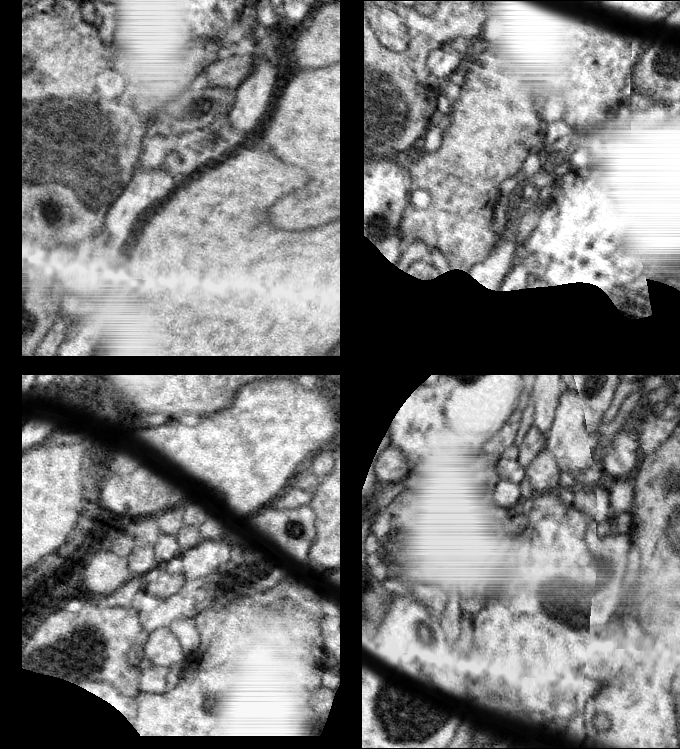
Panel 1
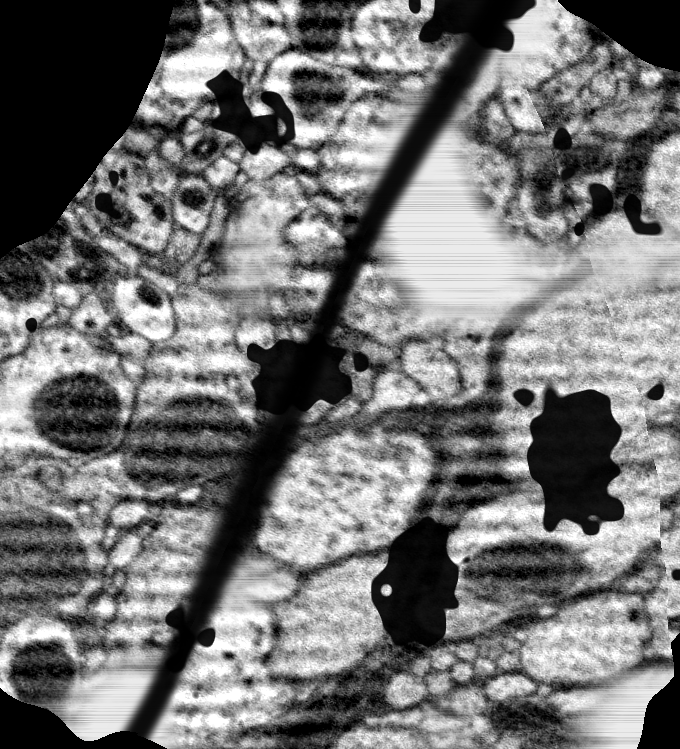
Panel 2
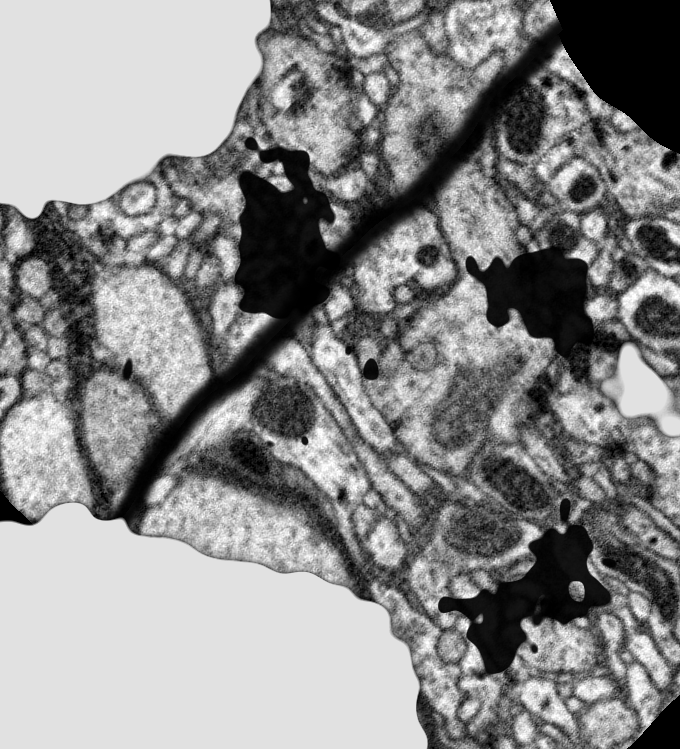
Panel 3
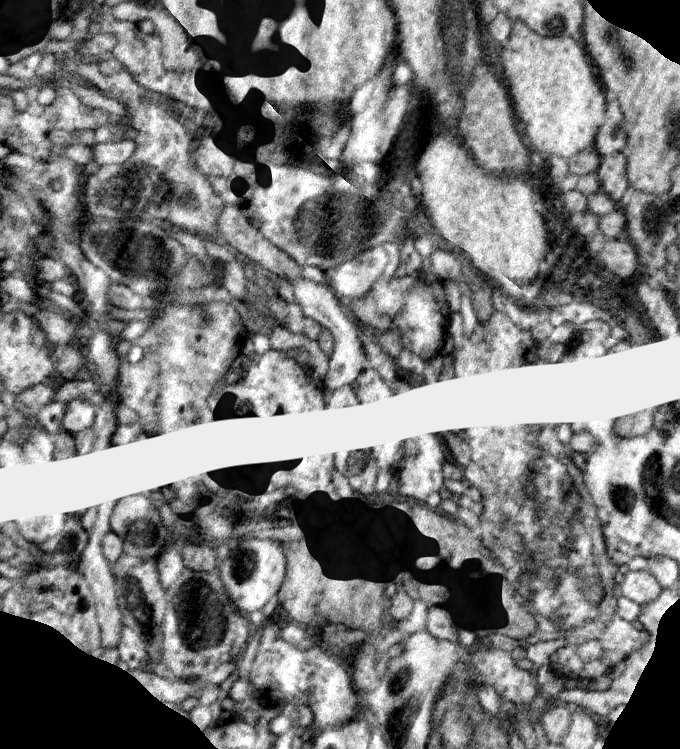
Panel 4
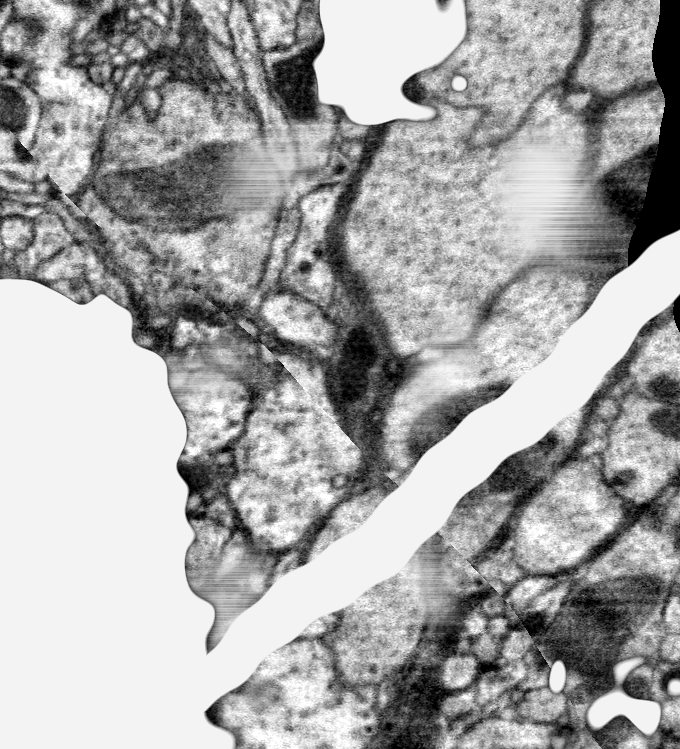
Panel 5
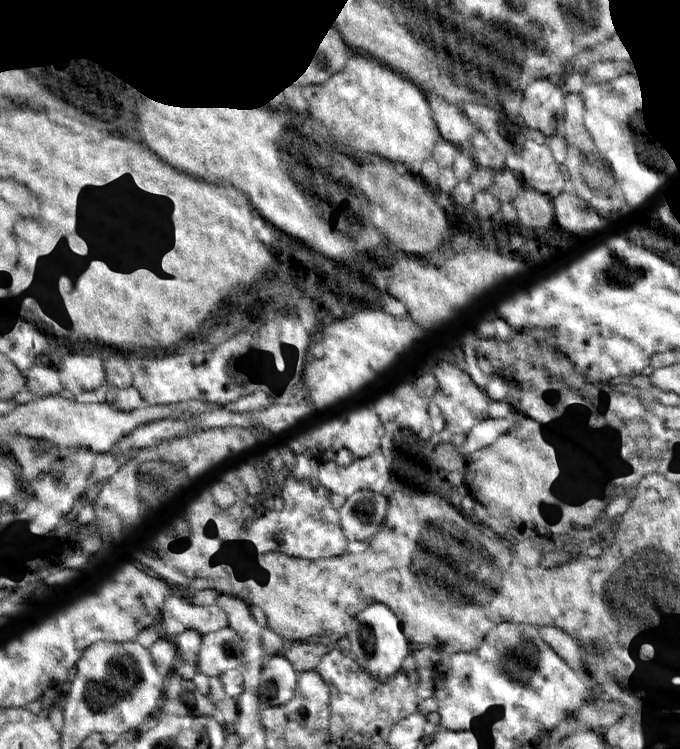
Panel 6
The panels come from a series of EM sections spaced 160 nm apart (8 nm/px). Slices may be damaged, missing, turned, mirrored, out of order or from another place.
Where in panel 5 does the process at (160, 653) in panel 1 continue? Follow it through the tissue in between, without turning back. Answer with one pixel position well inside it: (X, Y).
(548, 705)

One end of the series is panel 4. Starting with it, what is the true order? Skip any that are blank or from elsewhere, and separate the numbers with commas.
4, 3, 6, 5, 2, 1

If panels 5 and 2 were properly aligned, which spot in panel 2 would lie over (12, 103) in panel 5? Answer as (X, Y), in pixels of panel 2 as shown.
(326, 84)

